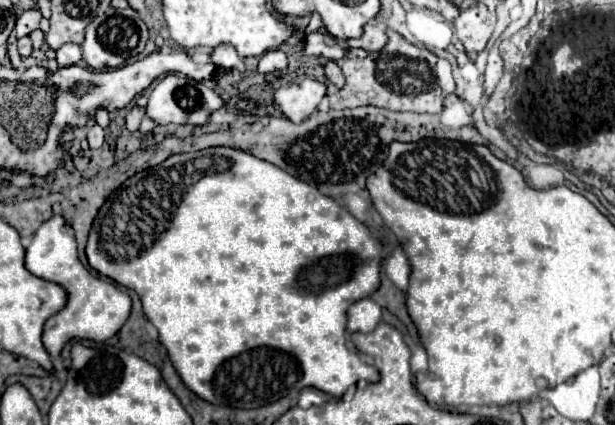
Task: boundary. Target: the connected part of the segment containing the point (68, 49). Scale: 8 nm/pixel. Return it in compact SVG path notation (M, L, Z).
M65 44L57 50L57 62L59 66L71 66L81 60L81 44Z

